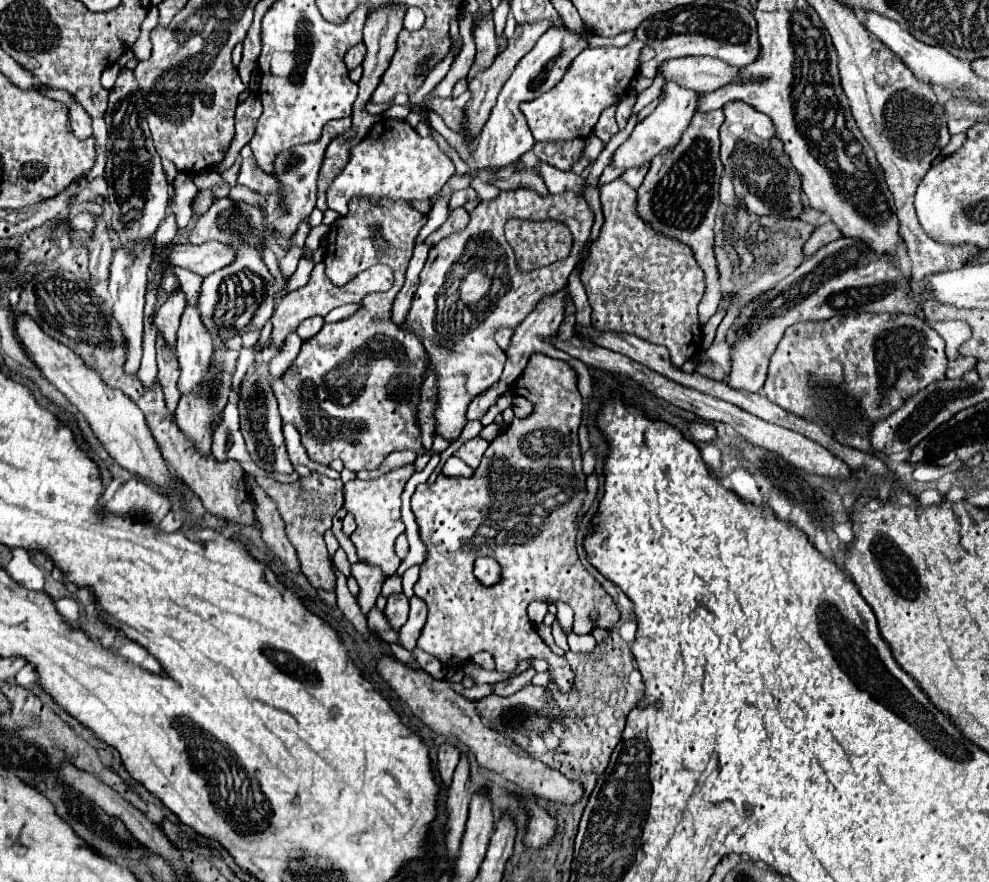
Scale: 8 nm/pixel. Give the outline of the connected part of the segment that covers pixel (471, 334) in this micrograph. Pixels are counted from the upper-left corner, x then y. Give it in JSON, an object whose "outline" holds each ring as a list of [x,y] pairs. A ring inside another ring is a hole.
{"outline":[[[529,189],[501,191],[493,201],[481,201],[475,207],[471,221],[463,231],[453,233],[431,247],[405,325],[415,329],[429,353],[429,369],[439,373],[439,401],[435,409],[437,435],[449,439],[459,437],[465,427],[463,415],[469,401],[501,377],[506,355],[495,343],[497,329],[515,329],[543,297],[565,287],[567,277],[581,259],[591,225],[593,213],[585,199],[575,197],[575,193],[539,197]],[[513,217],[523,221],[559,221],[567,225],[573,235],[569,257],[537,269],[535,273],[519,273],[513,249],[503,235],[505,223]]]}

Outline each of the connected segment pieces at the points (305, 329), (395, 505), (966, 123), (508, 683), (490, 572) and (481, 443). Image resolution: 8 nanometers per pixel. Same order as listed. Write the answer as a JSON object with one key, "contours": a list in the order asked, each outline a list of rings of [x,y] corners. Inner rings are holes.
{"contours":[[[[311,317],[311,319],[305,319],[299,327],[297,327],[297,333],[301,339],[307,341],[307,337],[313,337],[315,333],[319,333],[319,329],[323,327],[323,319],[321,317]]],[[[405,465],[383,477],[377,477],[375,481],[355,479],[345,485],[345,505],[343,507],[357,521],[357,529],[351,535],[351,541],[357,549],[357,557],[361,563],[379,567],[387,577],[395,575],[397,567],[401,565],[401,559],[393,551],[393,543],[405,531],[405,525],[401,521],[401,493],[411,475],[413,475],[413,465]]],[[[949,119],[949,123],[947,123],[951,135],[963,133],[963,131],[967,131],[971,125],[973,125],[973,121],[969,121],[969,119]]],[[[529,667],[529,669],[525,669],[521,675],[517,675],[517,677],[511,677],[511,679],[505,679],[505,681],[501,681],[501,683],[495,683],[495,695],[501,695],[501,697],[507,697],[507,695],[513,695],[513,693],[517,693],[519,689],[523,689],[525,685],[529,685],[531,683],[531,679],[535,677],[535,669],[533,667]]],[[[481,557],[474,563],[473,573],[483,585],[495,585],[501,575],[501,567],[491,557]]],[[[475,437],[475,439],[467,441],[467,443],[463,443],[463,445],[455,451],[455,457],[463,459],[467,465],[471,465],[473,469],[477,469],[477,465],[481,463],[483,453],[485,453],[487,447],[489,447],[489,441]]]]}

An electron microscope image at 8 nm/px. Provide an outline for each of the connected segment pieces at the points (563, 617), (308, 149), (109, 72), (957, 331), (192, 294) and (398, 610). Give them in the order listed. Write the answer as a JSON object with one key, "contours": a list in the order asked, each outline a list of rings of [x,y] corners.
{"contours":[[[[555,603],[557,609],[559,609],[559,625],[563,629],[565,635],[571,633],[571,627],[573,627],[573,611],[567,603]]],[[[351,116],[345,117],[345,119],[333,119],[333,121],[329,121],[329,123],[323,127],[323,137],[321,137],[315,145],[297,145],[295,149],[289,149],[287,153],[281,153],[281,155],[279,155],[279,181],[283,183],[283,189],[281,189],[281,191],[283,191],[283,203],[281,203],[281,205],[283,205],[283,209],[289,213],[289,217],[283,219],[283,221],[275,221],[273,227],[275,227],[275,231],[279,231],[279,233],[285,235],[283,241],[277,241],[277,245],[279,245],[283,251],[287,251],[287,247],[289,247],[289,237],[291,237],[291,233],[297,229],[299,221],[303,221],[305,217],[309,217],[309,213],[311,213],[313,207],[315,207],[315,199],[317,199],[317,173],[319,173],[319,169],[321,169],[321,163],[323,163],[327,145],[329,145],[335,137],[347,133],[351,127]]],[[[111,65],[111,67],[107,67],[107,69],[103,71],[103,75],[101,75],[101,85],[103,85],[105,89],[111,89],[111,87],[115,85],[117,75],[119,75],[119,65]]],[[[943,321],[943,323],[929,323],[929,325],[945,339],[947,359],[957,359],[959,347],[971,337],[971,327],[963,321]]],[[[171,267],[171,271],[177,275],[181,287],[183,287],[183,293],[189,297],[189,301],[197,301],[197,293],[201,289],[201,277],[187,271],[187,269],[181,269],[181,267]]],[[[395,593],[387,597],[387,607],[385,607],[385,617],[389,621],[389,625],[399,631],[403,627],[403,623],[409,617],[409,599],[403,593]]]]}

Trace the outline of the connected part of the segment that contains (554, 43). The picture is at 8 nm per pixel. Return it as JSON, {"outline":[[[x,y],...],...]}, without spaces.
{"outline":[[[567,27],[563,29],[547,29],[547,33],[541,35],[541,39],[537,41],[537,45],[517,63],[513,75],[507,79],[507,83],[503,85],[495,107],[491,109],[491,115],[487,119],[487,123],[483,125],[481,133],[479,133],[479,143],[477,149],[473,153],[473,167],[475,169],[501,169],[507,167],[515,161],[519,161],[535,143],[527,121],[523,119],[523,113],[519,109],[521,103],[527,103],[539,95],[543,95],[545,91],[553,89],[563,73],[567,71],[567,67],[571,65],[571,61],[585,49],[585,39],[571,33]]]}

